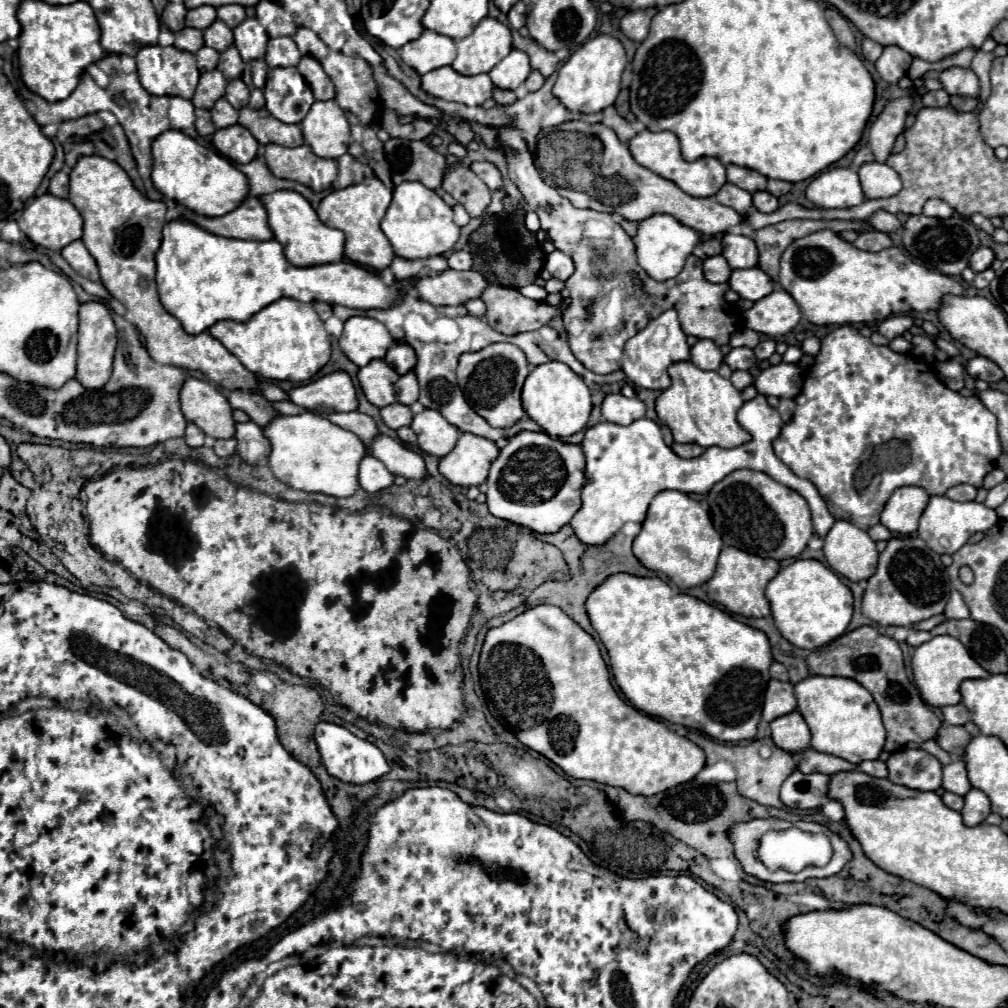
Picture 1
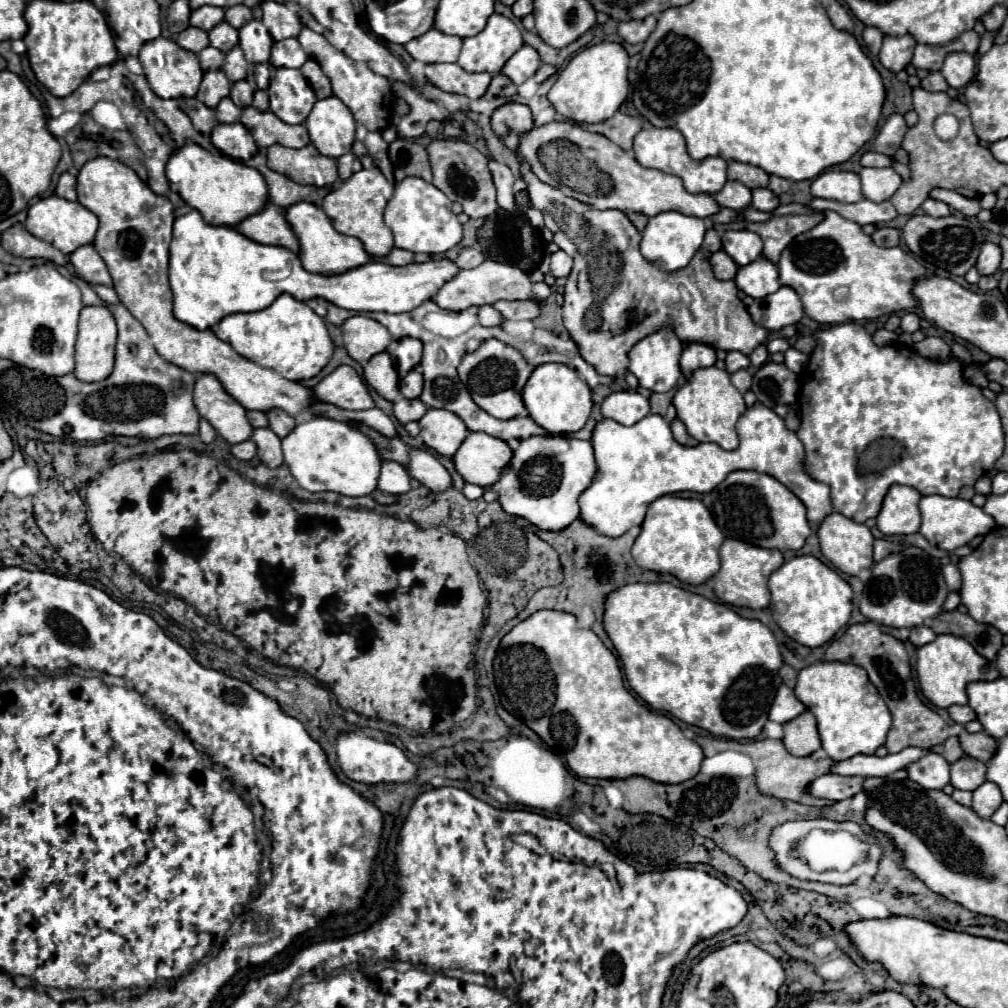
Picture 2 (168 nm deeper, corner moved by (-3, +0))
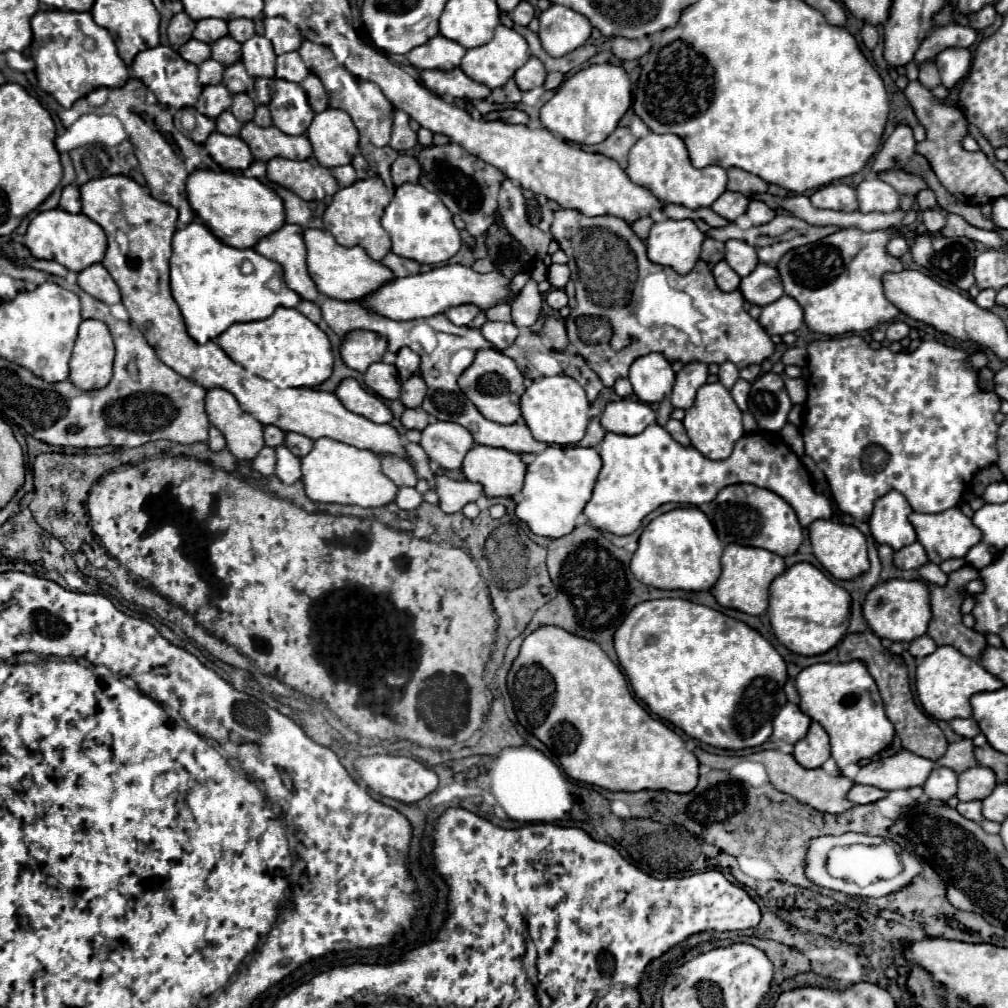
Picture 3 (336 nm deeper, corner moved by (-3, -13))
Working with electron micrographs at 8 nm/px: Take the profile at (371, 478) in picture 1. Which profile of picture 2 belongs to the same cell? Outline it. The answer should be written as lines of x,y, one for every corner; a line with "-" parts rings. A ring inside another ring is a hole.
383,462
381,468
381,476
379,476
379,490
389,492
389,494
405,494
411,490
411,476
407,474
407,470
397,464
397,462

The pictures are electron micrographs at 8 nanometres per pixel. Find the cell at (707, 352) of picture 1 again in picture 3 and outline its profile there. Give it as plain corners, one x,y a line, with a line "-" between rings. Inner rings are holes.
693,361
693,363
683,365
683,369
677,373
677,381
675,381
673,393
671,393
673,407
689,409
695,401
697,389
707,381
707,377
709,377
709,369
705,363

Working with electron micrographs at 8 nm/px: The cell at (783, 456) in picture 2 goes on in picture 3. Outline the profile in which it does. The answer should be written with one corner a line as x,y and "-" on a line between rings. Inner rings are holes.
655,423
633,437
607,433
597,445
597,453
603,459
603,467
583,515
591,527
619,537
635,533
641,521
663,503
699,507
713,501
723,487
735,483
753,483
777,493
795,509
803,527
809,527
817,519
831,519
833,515
829,499
815,493
811,475
777,433
747,433
735,443
729,459
711,461
695,447
683,447
673,441
665,427

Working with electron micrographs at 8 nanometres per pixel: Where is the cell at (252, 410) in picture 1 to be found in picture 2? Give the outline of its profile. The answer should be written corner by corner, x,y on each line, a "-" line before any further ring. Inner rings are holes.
269,410
267,412
267,418
269,418
269,428
279,436
279,438
283,438
283,436
287,436
289,432
293,432
293,428
295,428
295,424
297,424
297,420
295,418
291,418
289,420
289,414
287,412
283,412
283,410

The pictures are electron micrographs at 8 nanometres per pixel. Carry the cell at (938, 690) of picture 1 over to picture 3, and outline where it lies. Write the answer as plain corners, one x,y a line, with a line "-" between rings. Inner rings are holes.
937,647
935,653
927,655
917,665
917,699
921,707
939,721
951,721
957,717
971,717
971,705
969,697
981,691
997,691
1003,687
1003,683
993,677
985,667
977,661
971,661
963,653
959,653
955,647

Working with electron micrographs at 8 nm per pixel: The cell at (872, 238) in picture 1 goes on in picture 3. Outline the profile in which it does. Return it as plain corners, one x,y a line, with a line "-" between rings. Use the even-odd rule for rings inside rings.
893,237
893,239
887,243
885,249
887,249
889,255
893,255
893,257
901,257
901,255
905,255
905,253
909,251
909,243
907,243
905,237

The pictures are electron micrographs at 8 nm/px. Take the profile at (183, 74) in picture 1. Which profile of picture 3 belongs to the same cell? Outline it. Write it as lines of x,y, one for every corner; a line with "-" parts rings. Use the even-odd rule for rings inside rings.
155,47
155,49
147,49
143,53
139,53
131,65
131,71
135,73
135,77
139,77
157,97
157,101
163,107
171,107
171,109
183,109
183,107
193,107
195,101
199,99
201,93
201,85
197,79
197,67
193,63
187,63
179,57
177,51
173,51
171,47

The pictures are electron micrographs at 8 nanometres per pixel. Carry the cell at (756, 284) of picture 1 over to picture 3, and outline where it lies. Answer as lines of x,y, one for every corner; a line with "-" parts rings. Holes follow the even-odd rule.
759,263
753,273
741,279
739,291
751,305
765,307
783,295
783,283
775,267

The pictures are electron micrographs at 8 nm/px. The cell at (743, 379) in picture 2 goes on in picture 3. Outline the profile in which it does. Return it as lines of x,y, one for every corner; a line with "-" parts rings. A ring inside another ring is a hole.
739,379
733,385
733,389
731,389
731,395
733,395
733,399
735,399
735,403
737,403
737,407
741,411
747,411
747,395
749,395
749,389
751,389
751,383
749,381
743,381
743,379

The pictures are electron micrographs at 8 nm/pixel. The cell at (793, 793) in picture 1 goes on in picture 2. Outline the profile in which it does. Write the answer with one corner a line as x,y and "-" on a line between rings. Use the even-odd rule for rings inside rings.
825,774
809,784
809,792
817,798
829,800
845,800
863,790
863,776
839,776
839,774

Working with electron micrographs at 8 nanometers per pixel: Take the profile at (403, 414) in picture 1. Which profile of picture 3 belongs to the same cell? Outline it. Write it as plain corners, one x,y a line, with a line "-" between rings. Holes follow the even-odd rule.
419,407
419,409
405,409
405,413
401,415
401,425
405,429
419,429
423,431
429,423
429,415

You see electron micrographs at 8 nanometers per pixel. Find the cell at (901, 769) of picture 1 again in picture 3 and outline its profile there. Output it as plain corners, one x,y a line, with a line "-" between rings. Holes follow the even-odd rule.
935,767
927,777
923,791
929,799
951,799
957,793
957,773
951,773
951,769

